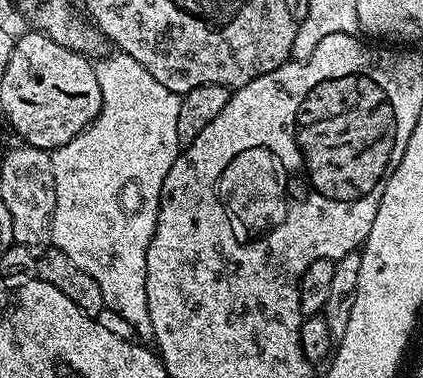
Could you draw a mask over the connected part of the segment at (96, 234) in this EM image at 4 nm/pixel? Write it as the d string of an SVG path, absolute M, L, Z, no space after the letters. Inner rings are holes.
M117 50L101 57L94 64L94 69L96 70L96 82L100 82L100 94L102 95L100 114L83 132L76 134L76 138L72 138L72 142L50 152L52 178L56 182L56 206L54 207L54 217L50 223L50 244L60 249L64 254L68 254L68 258L72 258L72 262L76 262L76 266L80 266L80 270L84 270L84 274L88 274L94 279L96 286L100 286L100 294L104 294L106 308L120 314L120 318L124 318L124 322L128 322L131 333L139 341L150 342L153 341L154 331L152 330L152 318L148 318L146 259L148 258L148 246L152 242L152 234L156 230L158 203L164 186L164 178L168 178L168 170L172 170L172 162L176 162L180 151L178 135L176 134L176 117L180 115L182 96L177 92L168 90L168 86L160 86L160 82L156 82L156 78L152 78L152 74L148 74L148 70L144 70L144 66L140 66L140 62L136 62L136 58Z

